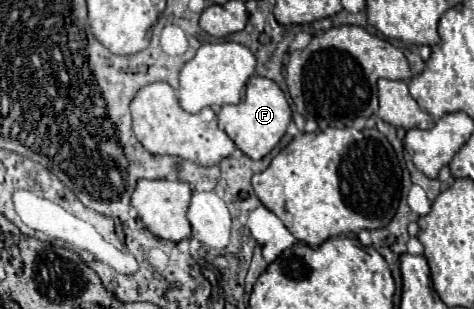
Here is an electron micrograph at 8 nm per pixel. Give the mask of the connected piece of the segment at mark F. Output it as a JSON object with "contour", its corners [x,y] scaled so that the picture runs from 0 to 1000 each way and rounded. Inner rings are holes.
{"contour":[[[532,246],[523,259],[519,311],[506,337],[494,343],[477,337],[460,356],[464,414],[489,447],[498,479],[506,479],[532,518],[553,518],[561,498],[578,485],[578,472],[603,434],[612,388],[616,388],[616,356],[599,298],[582,278],[582,265],[553,246]]]}

